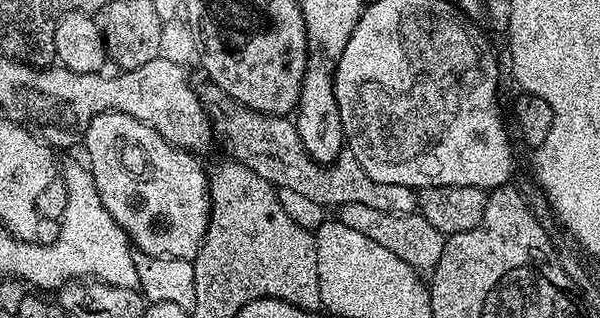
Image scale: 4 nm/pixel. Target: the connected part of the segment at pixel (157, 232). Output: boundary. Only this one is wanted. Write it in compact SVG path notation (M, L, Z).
M110 110L93 118L85 135L87 146L86 165L97 184L101 204L109 208L109 216L127 233L134 249L149 256L162 258L194 259L205 240L207 225L211 219L211 187L209 174L190 150L182 150L159 135L149 124L141 124L128 114Z

